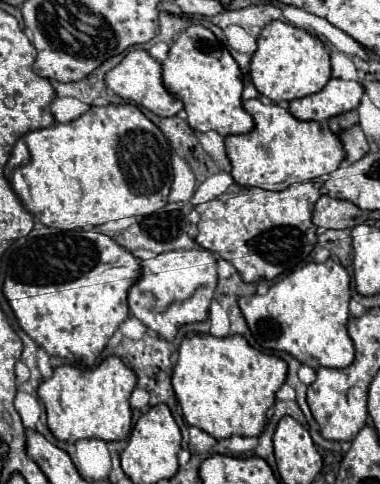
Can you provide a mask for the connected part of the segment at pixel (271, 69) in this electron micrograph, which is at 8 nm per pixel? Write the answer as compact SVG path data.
M287 22L267 24L257 38L257 52L251 58L251 80L261 96L271 102L295 100L319 92L331 80L331 64L325 44L303 28Z

